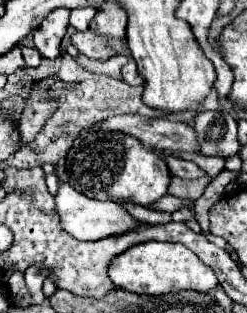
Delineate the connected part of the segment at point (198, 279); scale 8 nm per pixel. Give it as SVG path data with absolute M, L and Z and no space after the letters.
M157 240L137 244L121 252L121 256L115 256L113 264L109 264L109 278L117 288L135 294L147 294L147 296L161 296L169 292L181 292L181 290L209 292L217 286L215 272L207 264L203 264L195 252L191 252L183 244L157 242Z

